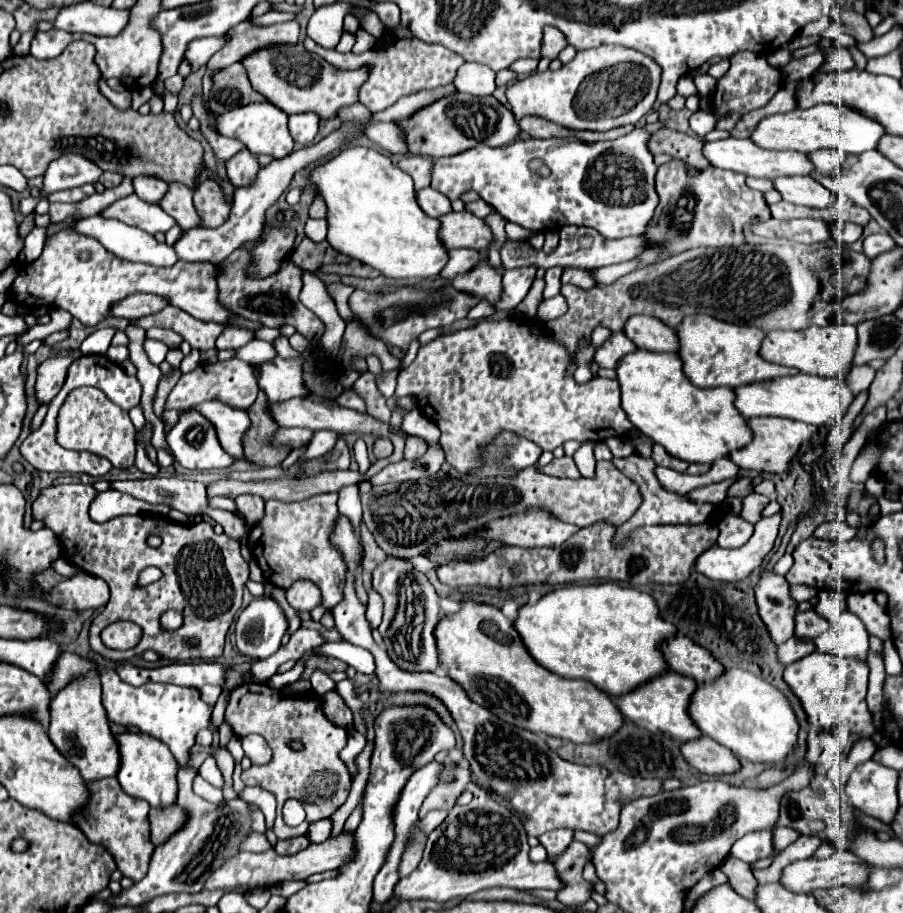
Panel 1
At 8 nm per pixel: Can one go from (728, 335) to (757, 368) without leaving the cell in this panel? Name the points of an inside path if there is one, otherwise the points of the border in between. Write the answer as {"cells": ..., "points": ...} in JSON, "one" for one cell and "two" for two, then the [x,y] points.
{"cells":"one","points":[[744,354]]}

